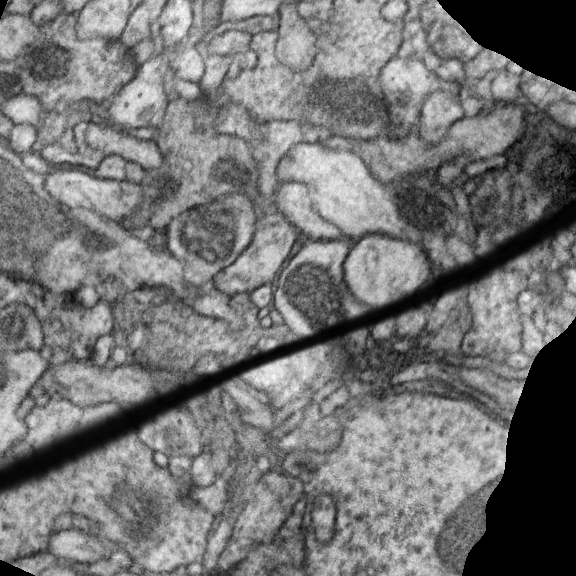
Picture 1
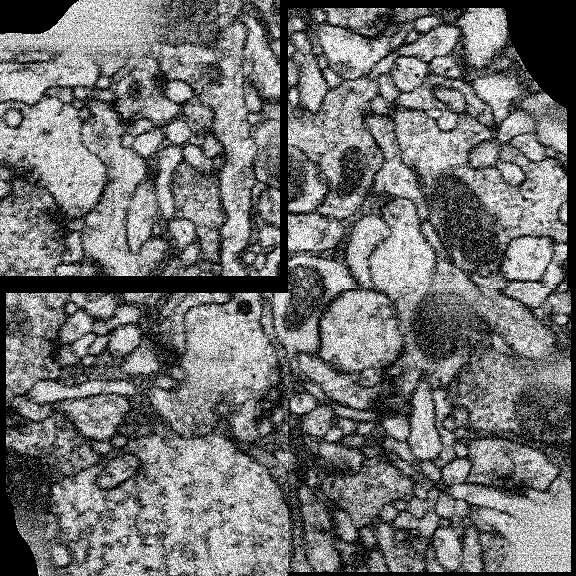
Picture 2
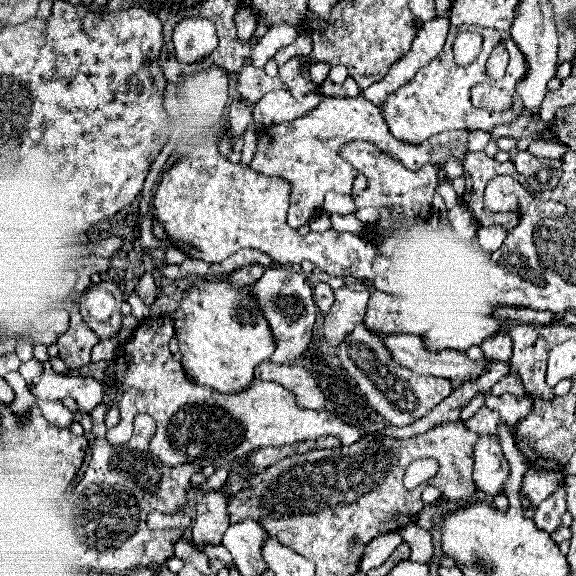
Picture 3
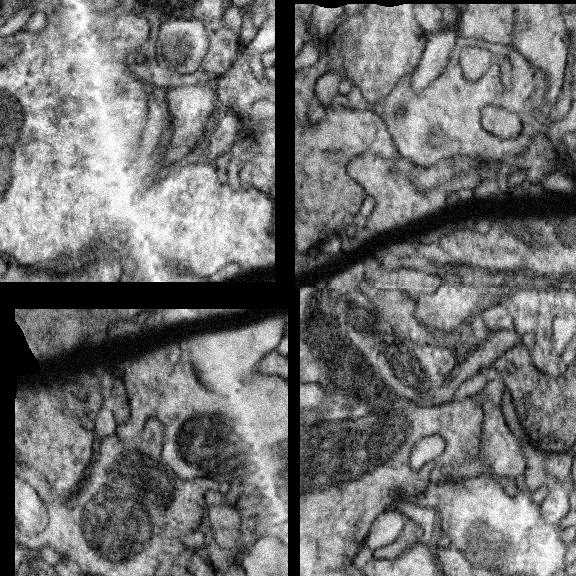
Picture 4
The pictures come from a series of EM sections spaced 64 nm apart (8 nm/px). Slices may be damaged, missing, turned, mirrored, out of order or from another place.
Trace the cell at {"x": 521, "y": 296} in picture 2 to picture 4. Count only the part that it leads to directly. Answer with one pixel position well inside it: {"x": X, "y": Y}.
{"x": 267, "y": 566}

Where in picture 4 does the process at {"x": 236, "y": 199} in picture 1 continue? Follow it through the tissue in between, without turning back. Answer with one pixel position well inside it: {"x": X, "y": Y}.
{"x": 409, "y": 285}

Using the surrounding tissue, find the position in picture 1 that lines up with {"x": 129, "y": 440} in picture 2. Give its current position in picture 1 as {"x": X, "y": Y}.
{"x": 306, "y": 492}

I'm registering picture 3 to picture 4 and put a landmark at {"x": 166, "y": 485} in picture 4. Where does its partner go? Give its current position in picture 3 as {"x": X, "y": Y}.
{"x": 153, "y": 474}

